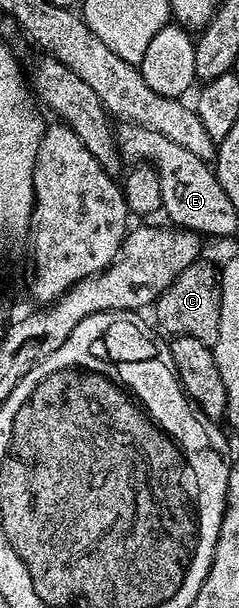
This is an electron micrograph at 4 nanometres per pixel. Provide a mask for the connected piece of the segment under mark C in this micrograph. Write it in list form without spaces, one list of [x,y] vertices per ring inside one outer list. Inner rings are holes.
[[[206,259],[193,262],[158,299],[153,302],[155,317],[162,332],[177,337],[201,339],[201,343],[214,347],[221,331],[221,273]]]

